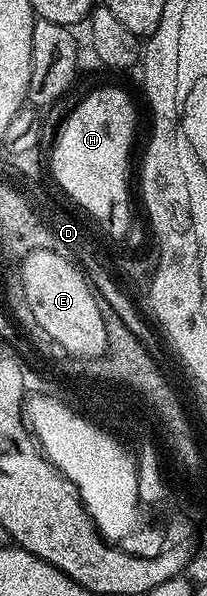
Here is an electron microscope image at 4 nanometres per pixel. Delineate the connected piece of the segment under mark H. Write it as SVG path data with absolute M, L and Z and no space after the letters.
M98 87L71 109L50 151L48 169L58 171L55 181L71 190L83 205L89 205L92 214L98 215L107 229L124 229L132 212L124 206L124 201L132 194L130 150L134 147L134 122L137 119L128 92L118 87Z

